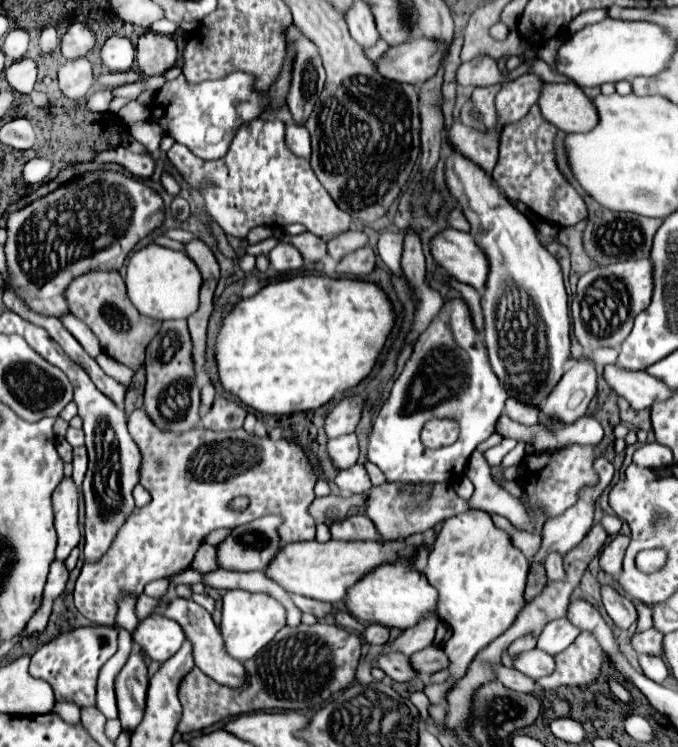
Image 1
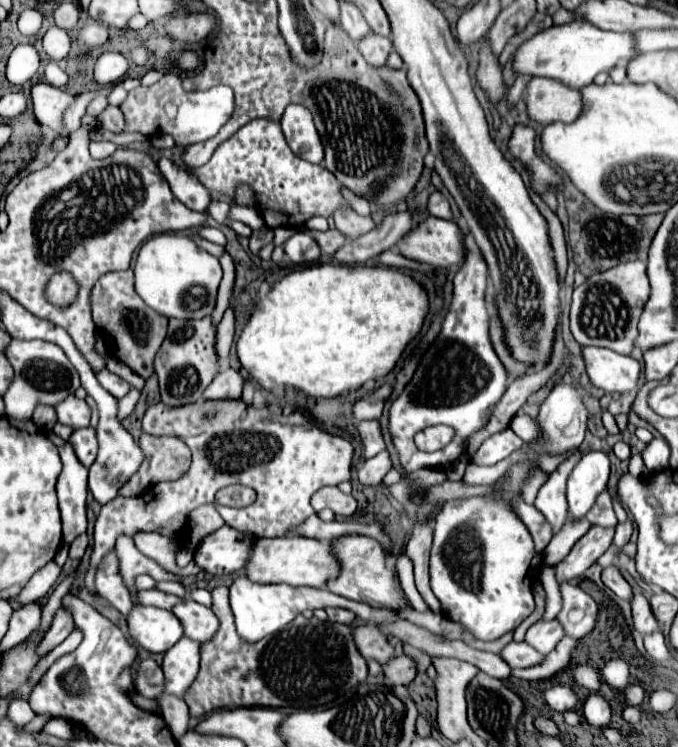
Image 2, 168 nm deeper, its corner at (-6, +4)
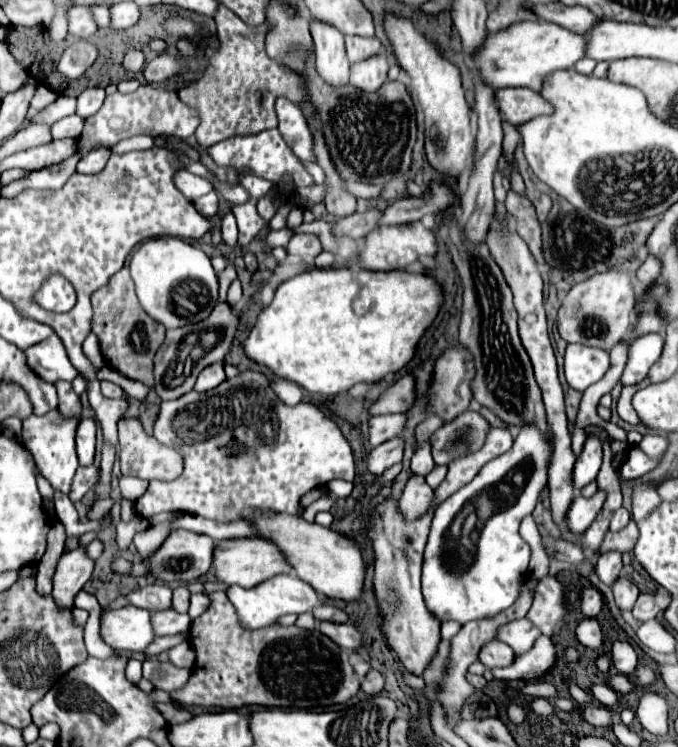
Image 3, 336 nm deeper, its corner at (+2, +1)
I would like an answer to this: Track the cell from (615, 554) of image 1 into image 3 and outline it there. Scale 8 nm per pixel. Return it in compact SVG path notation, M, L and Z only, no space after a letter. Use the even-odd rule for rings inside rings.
M625 507L617 509L615 515L613 515L613 519L611 519L611 531L619 531L619 529L623 529L623 527L629 523L629 519L631 519L631 515L629 515L629 511L627 511Z

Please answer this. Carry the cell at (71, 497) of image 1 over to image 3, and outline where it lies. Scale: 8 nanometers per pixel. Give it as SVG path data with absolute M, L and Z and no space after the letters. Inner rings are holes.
M55 409L53 413L49 411L43 417L27 417L23 419L23 441L25 447L31 451L35 465L39 467L39 471L43 473L45 479L49 479L49 483L63 491L69 493L71 491L71 481L73 475L79 467L77 463L77 453L75 453L75 429L77 429L79 417L63 417L59 409Z

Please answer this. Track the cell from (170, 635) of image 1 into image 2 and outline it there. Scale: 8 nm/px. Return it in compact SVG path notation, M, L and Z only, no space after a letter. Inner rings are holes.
M135 606L127 616L131 638L149 652L167 652L183 638L179 618L155 606Z

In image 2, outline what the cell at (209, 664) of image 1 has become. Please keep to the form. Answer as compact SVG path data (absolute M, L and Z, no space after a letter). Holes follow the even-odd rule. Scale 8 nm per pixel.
M191 598L179 602L173 608L173 614L181 620L185 636L199 644L207 644L207 640L211 640L219 630L219 620L215 612Z

